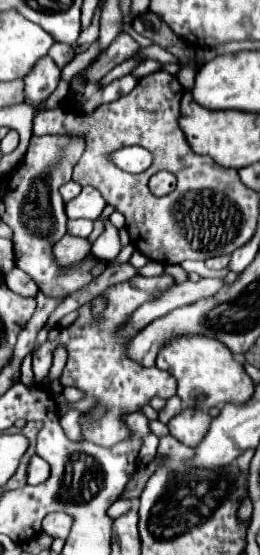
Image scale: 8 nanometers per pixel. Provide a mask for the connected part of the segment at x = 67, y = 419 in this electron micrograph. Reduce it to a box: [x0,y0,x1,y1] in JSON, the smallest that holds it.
[60,409,82,439]

